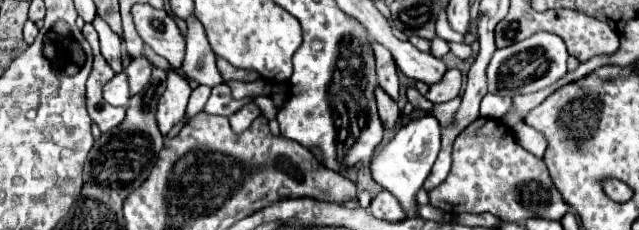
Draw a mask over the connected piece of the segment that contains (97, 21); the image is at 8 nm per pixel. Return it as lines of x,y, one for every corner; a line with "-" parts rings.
96,16
92,24
94,24
94,28
96,28
98,36
100,36
102,56
106,58
106,62
110,64
110,68
112,68
116,74
122,72
122,62
120,62
120,36
114,34
114,32
110,30
110,26
108,26
100,16

